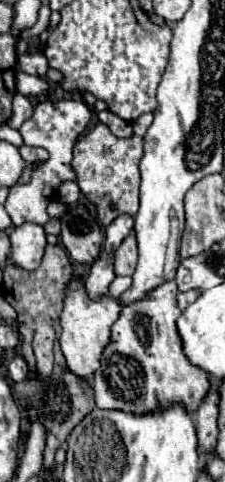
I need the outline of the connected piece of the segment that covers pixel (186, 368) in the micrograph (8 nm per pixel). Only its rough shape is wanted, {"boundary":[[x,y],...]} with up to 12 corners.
{"boundary":[[175,281],[123,305],[93,373],[99,409],[197,409]]}

